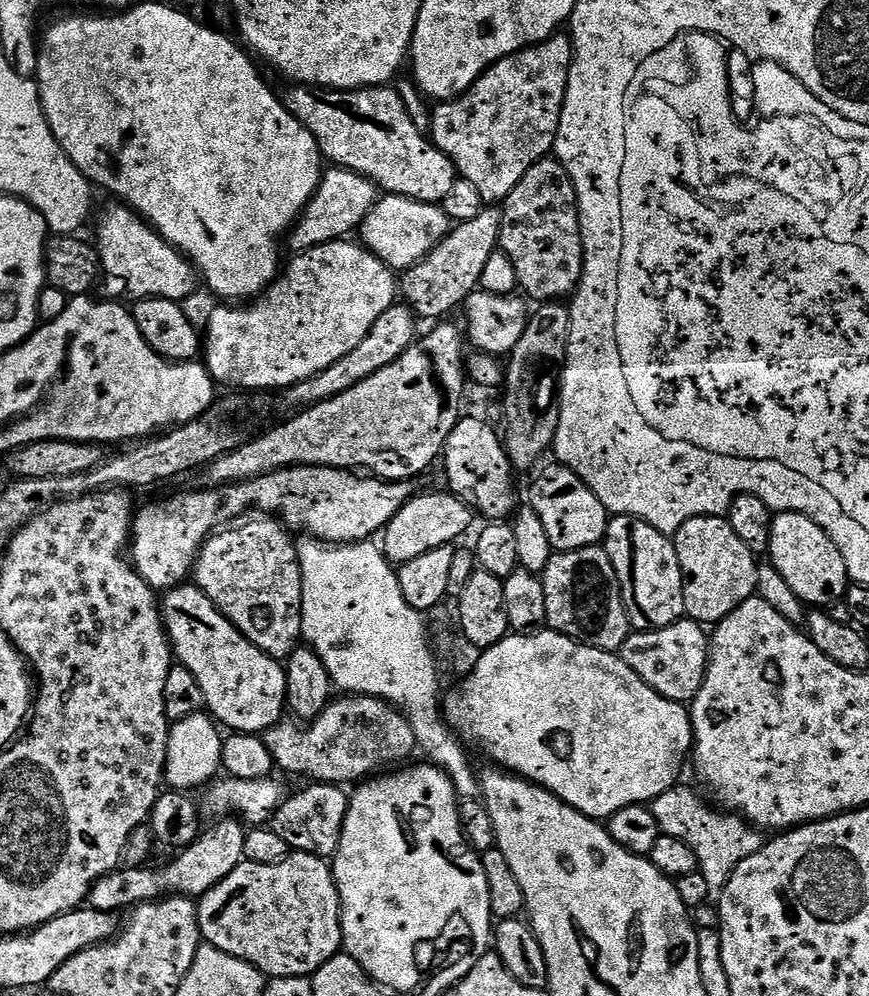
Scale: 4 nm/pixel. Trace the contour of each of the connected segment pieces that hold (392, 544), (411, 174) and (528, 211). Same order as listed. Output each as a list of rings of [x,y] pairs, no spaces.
[[[432,492],[429,496],[413,495],[408,503],[400,507],[398,514],[394,514],[388,527],[384,529],[382,551],[388,557],[389,564],[393,566],[411,562],[413,558],[426,554],[426,550],[452,544],[455,536],[466,535],[472,528],[472,519],[472,507],[451,494],[443,496],[440,492]]]
[[[292,86],[286,103],[294,118],[314,134],[325,161],[332,160],[328,162],[335,167],[362,174],[381,193],[443,205],[458,185],[454,162],[414,126],[395,87],[333,90]]]
[[[555,158],[539,160],[514,186],[514,190],[502,201],[500,214],[499,251],[514,262],[518,274],[518,288],[525,297],[537,302],[563,301],[571,297],[584,273],[584,243],[580,237],[580,211],[576,208],[576,191],[570,182],[570,174]]]

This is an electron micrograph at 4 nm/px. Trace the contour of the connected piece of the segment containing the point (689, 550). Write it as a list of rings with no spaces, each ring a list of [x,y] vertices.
[[[699,516],[690,518],[679,528],[674,537],[678,562],[684,579],[684,615],[689,620],[705,626],[715,626],[725,620],[742,602],[756,596],[757,557],[748,549],[746,542],[734,534],[734,526],[724,516]]]

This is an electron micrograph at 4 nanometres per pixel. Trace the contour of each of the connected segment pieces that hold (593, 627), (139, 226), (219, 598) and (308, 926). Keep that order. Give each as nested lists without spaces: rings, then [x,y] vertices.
[[[602,546],[556,552],[542,574],[546,590],[547,627],[580,644],[619,653],[630,635],[628,611],[620,593],[618,574]]]
[[[127,206],[108,208],[100,216],[100,225],[96,228],[95,251],[98,253],[98,264],[116,280],[124,283],[126,291],[136,300],[174,300],[184,302],[184,299],[198,285],[198,273],[192,266],[192,261],[184,253],[167,244],[148,221],[133,212]]]
[[[260,518],[241,528],[228,526],[200,547],[194,583],[254,646],[281,662],[301,647],[302,570],[293,533],[279,519]]]
[[[293,851],[276,864],[237,863],[236,869],[225,880],[219,880],[212,889],[199,897],[198,907],[200,910],[201,937],[207,943],[213,944],[218,950],[222,950],[234,958],[242,958],[242,962],[250,962],[250,966],[254,966],[268,978],[277,976],[311,977],[312,973],[317,972],[327,960],[338,955],[344,943],[344,931],[340,925],[340,895],[336,889],[336,879],[332,877],[329,861],[319,856],[311,856],[305,852]]]

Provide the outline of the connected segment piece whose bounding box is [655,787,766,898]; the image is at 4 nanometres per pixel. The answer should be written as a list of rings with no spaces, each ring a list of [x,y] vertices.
[[[682,788],[662,794],[658,801],[661,808],[657,807],[655,814],[663,835],[682,838],[696,851],[700,872],[710,886],[710,897],[716,898],[723,892],[726,882],[732,877],[737,866],[764,848],[766,836],[761,829],[749,826],[735,815],[700,804],[699,798],[690,789]]]

